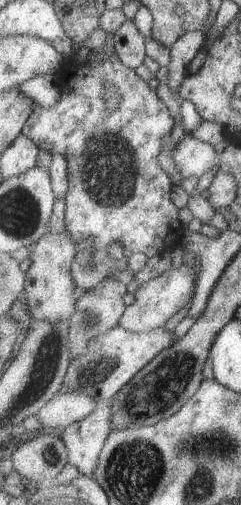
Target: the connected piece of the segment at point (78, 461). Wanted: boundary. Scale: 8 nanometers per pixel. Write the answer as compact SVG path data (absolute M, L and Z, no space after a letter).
M107 405L107 407L96 409L89 417L73 423L63 431L62 438L69 450L69 463L74 465L80 474L94 477L103 447L105 447L107 438L113 431L111 421L113 421L113 409Z

